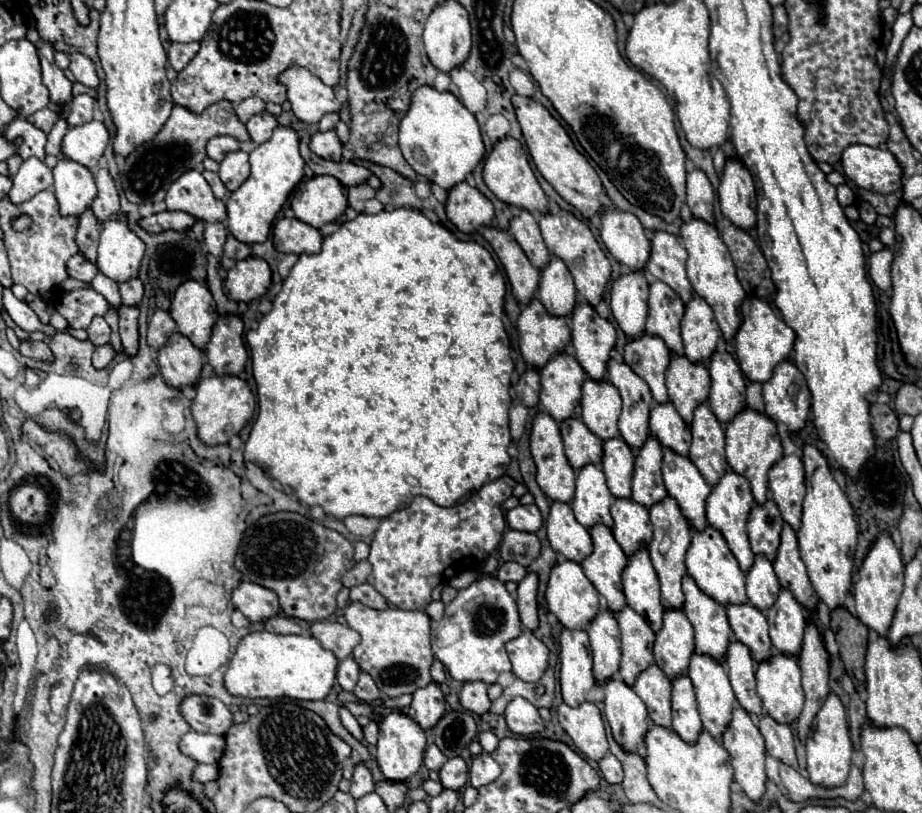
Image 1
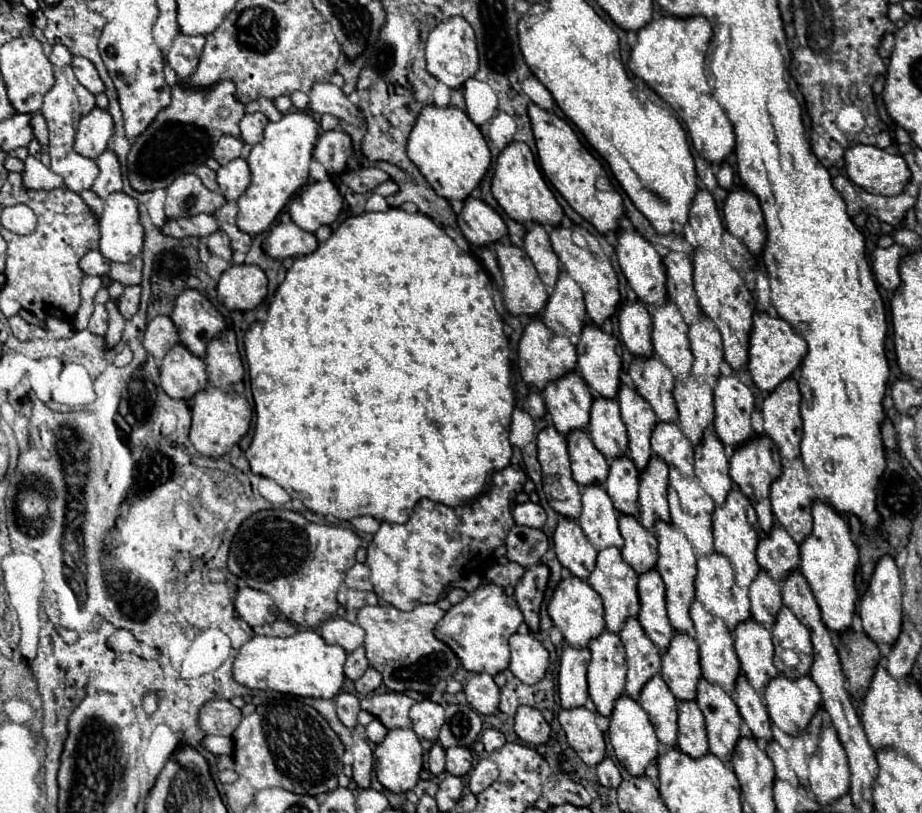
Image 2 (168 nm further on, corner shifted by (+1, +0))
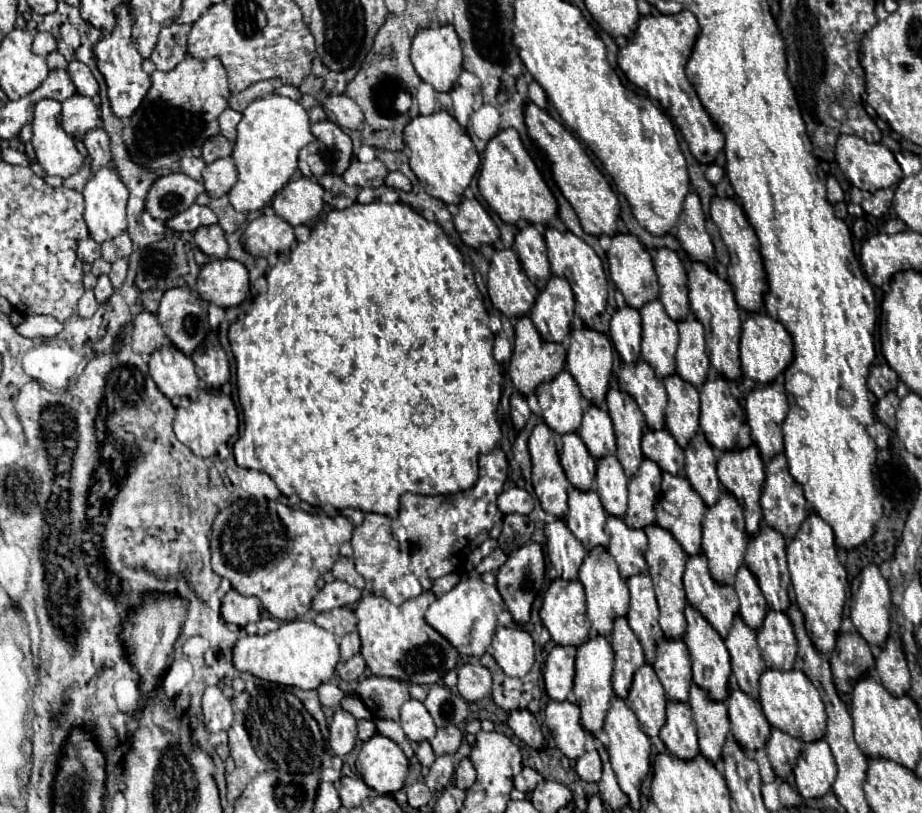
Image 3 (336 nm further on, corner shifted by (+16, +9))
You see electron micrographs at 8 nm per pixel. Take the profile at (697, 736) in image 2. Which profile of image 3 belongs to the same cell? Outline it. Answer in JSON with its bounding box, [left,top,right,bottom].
[660,701,700,759]

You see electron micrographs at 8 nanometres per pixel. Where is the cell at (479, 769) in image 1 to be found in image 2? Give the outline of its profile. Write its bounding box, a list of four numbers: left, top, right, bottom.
[469,758,499,794]

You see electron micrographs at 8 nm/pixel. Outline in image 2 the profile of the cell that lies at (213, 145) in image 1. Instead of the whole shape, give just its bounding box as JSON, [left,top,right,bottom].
[213,136,243,164]

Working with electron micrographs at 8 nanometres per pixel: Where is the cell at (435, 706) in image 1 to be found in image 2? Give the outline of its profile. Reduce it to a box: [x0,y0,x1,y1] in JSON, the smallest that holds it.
[409,698,445,740]

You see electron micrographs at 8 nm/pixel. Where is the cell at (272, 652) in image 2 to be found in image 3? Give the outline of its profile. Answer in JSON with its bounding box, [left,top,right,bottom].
[232,619,340,689]

